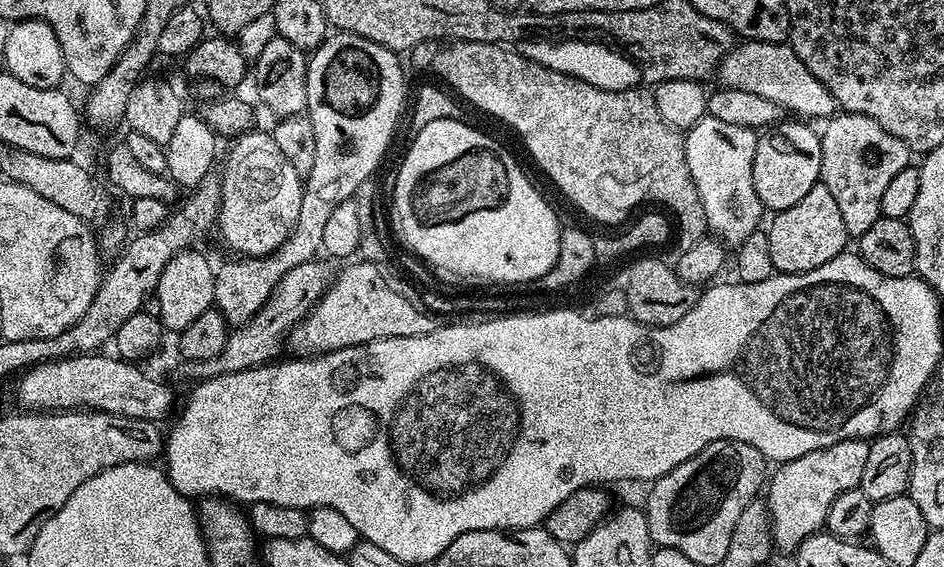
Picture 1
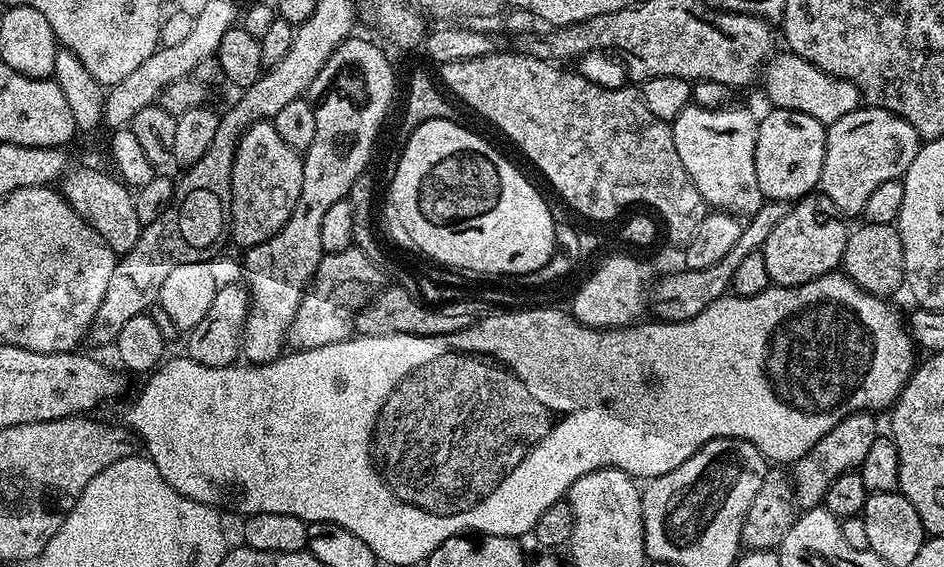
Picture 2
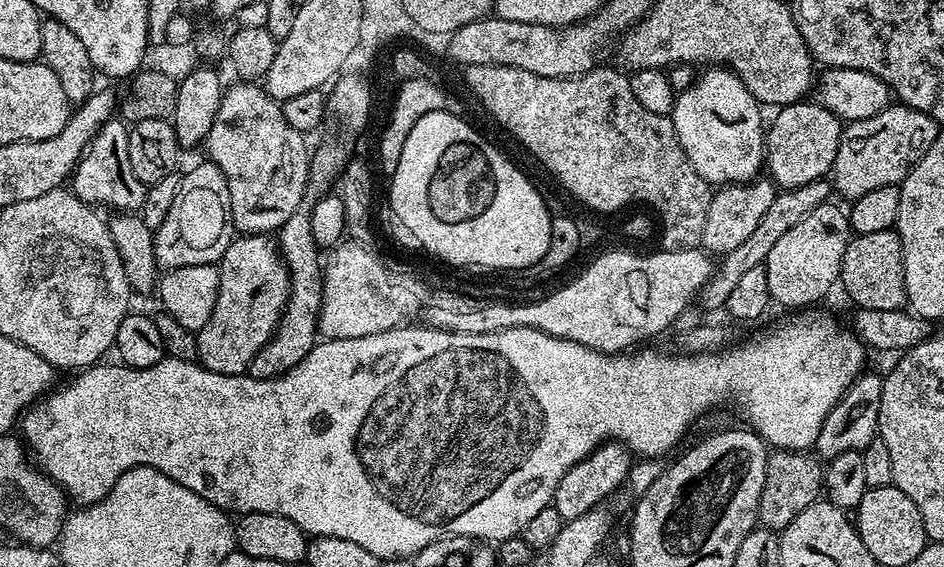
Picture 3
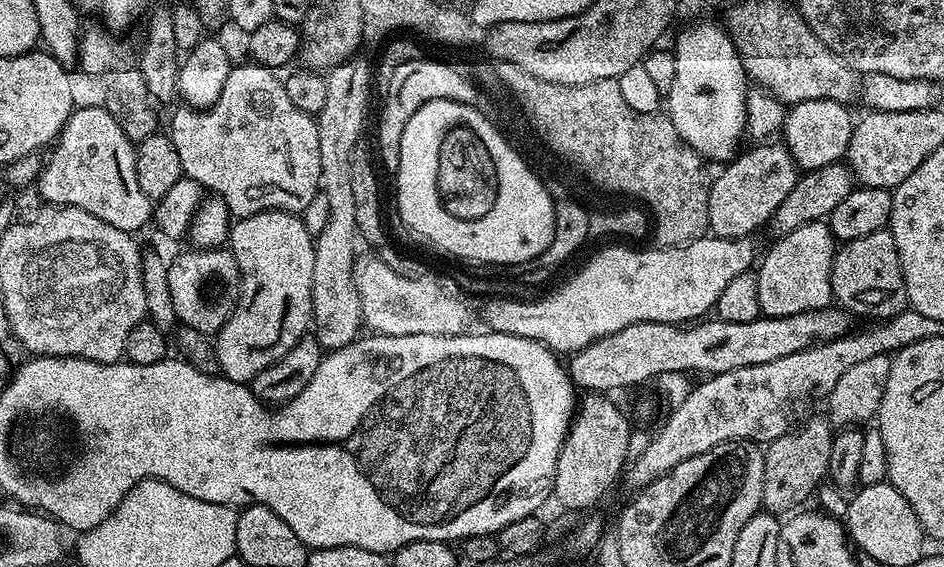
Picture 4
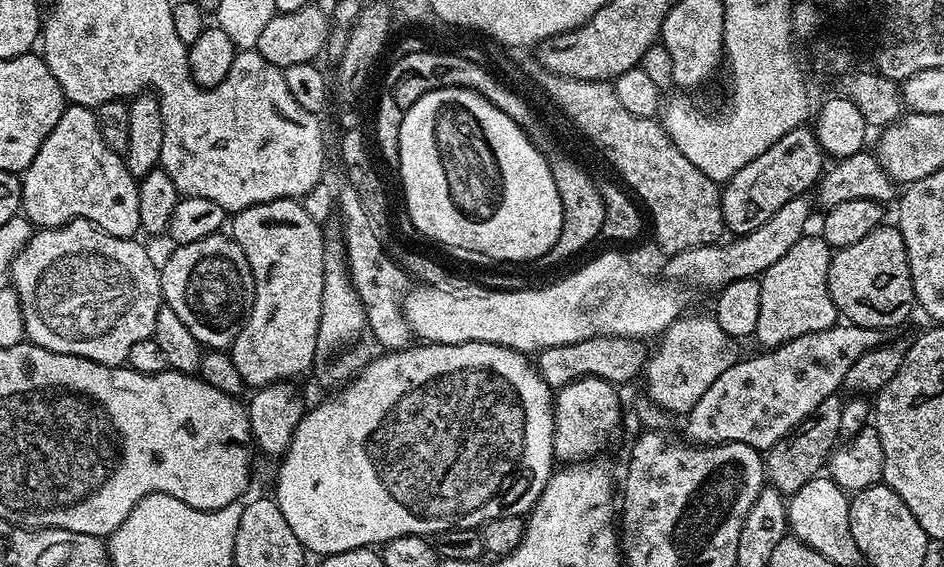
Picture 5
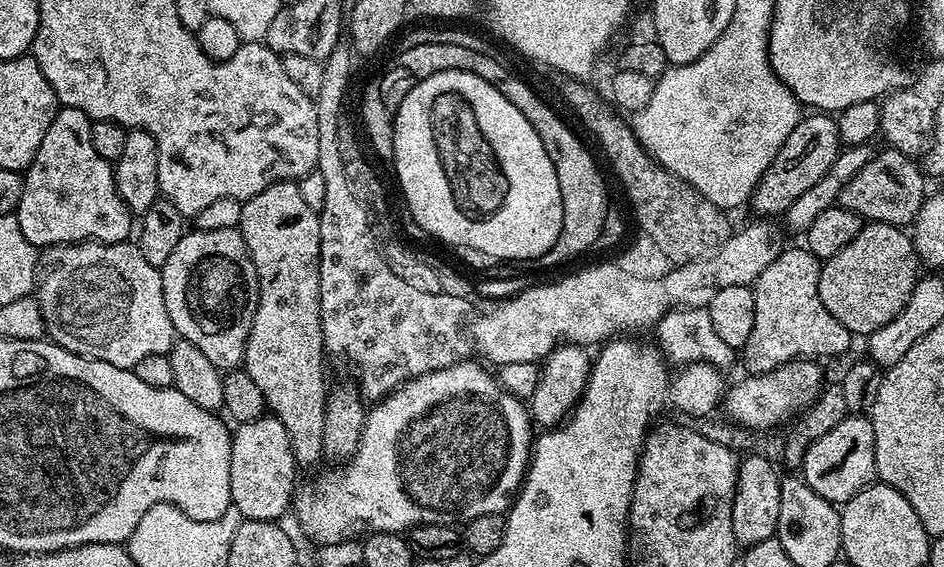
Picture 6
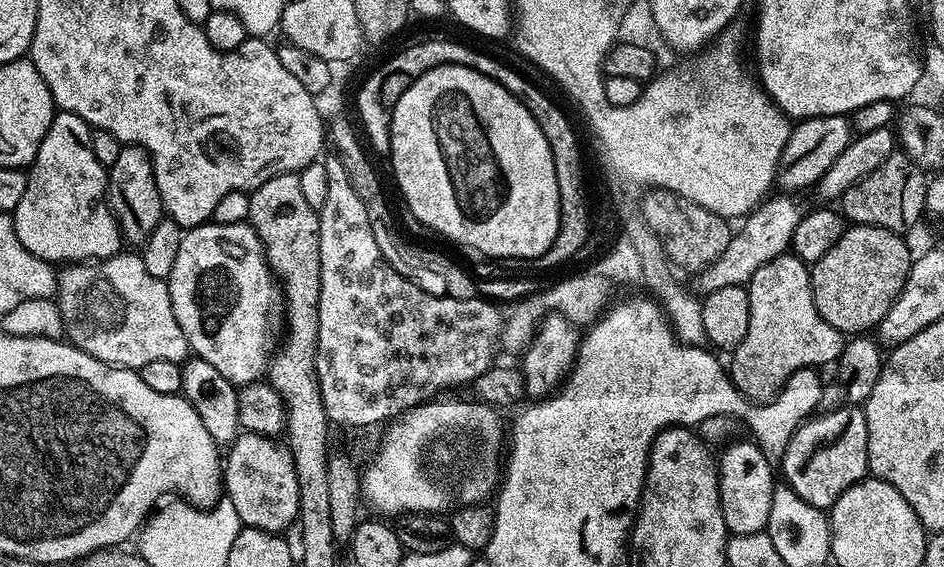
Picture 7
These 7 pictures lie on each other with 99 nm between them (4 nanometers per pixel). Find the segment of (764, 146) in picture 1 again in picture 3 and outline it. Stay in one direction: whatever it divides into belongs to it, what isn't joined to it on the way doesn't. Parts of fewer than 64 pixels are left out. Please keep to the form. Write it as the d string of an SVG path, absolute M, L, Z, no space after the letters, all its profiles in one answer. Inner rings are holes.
M797 102L783 105L780 112L766 128L766 172L777 189L806 186L806 182L823 180L832 171L832 163L838 154L842 121L830 110L826 110L819 102Z

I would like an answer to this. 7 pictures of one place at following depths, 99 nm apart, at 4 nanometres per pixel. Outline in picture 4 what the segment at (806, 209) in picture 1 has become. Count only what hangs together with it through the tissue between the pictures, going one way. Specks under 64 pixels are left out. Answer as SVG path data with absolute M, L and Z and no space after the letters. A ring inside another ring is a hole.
M805 226L796 228L794 231L781 235L780 240L759 261L760 272L755 273L758 282L758 302L760 311L764 316L790 316L794 310L806 312L813 308L821 307L824 299L829 299L832 291L832 257L834 244L830 239L830 233L824 226Z

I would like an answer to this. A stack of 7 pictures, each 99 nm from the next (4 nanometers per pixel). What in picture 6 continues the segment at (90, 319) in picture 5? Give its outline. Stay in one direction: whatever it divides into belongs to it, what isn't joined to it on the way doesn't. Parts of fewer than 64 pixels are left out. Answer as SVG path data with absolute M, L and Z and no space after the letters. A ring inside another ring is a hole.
M85 240L79 244L57 244L45 251L38 260L38 283L34 289L40 304L47 339L79 356L110 362L119 368L135 369L142 358L150 354L167 356L178 337L166 310L162 294L160 269L142 258L135 243L101 244Z

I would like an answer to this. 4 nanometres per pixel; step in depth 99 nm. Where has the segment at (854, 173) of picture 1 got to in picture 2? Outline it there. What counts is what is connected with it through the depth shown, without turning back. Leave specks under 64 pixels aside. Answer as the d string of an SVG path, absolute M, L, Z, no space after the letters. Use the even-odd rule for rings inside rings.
M855 108L846 118L827 125L827 129L826 158L822 162L818 188L824 199L834 202L848 218L863 213L870 194L874 194L882 182L899 180L906 174L922 143L918 130L906 118L885 108Z

